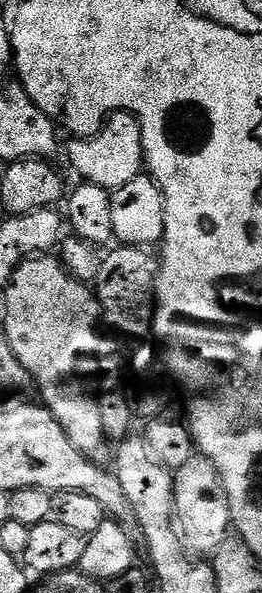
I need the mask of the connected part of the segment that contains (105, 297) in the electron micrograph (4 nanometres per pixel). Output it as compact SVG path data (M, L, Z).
M119 245L111 251L103 257L99 277L93 283L102 324L127 337L150 338L155 324L155 280L159 277L160 258L156 254L154 257L150 248L138 245Z

